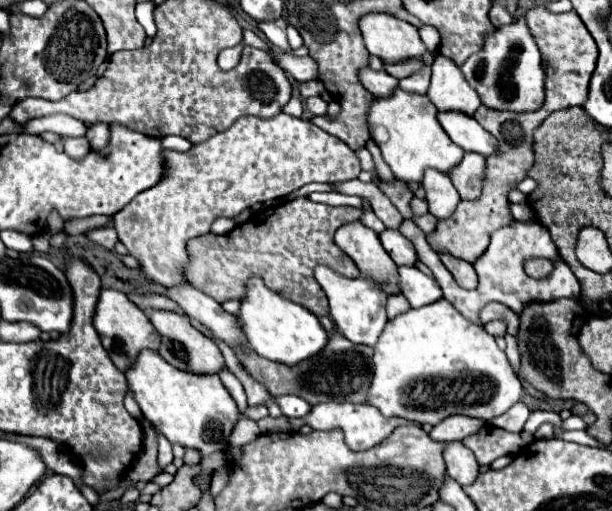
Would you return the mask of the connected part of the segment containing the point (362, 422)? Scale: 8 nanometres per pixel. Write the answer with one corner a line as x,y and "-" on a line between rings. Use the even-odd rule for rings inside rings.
319,403
319,405
311,407
309,415
302,418
290,418
291,430
297,432
303,425
311,425
313,429
321,429
321,431
341,427
345,433
345,443
353,451
365,451
365,449
381,443
397,425
403,425
403,423
413,423
413,421
407,421
401,417
389,417
387,419
373,405
353,405
353,403

